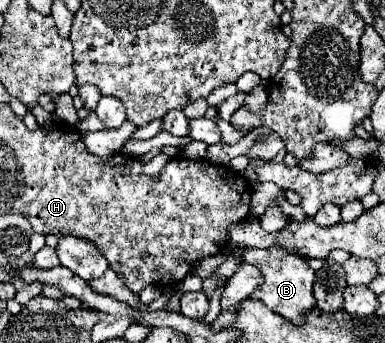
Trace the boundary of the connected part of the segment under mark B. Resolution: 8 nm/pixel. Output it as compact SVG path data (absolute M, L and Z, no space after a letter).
M277 246L269 248L269 250L247 248L243 258L245 258L247 264L257 266L265 276L265 282L251 294L251 298L261 300L267 308L281 314L283 318L287 318L295 324L303 324L303 314L309 312L315 306L315 296L313 296L315 272L307 264L307 260L303 256L281 252L281 248L277 248Z

